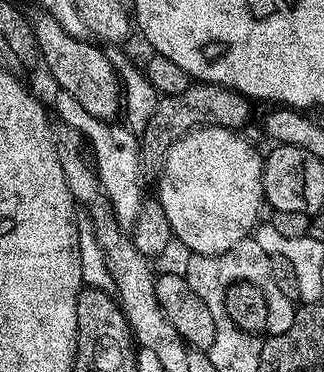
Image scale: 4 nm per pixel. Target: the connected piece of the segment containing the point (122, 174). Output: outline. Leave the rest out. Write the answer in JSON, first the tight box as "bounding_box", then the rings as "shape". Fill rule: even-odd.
{"bounding_box":[55,90,145,226],"shape":[[[60,90],[55,94],[55,108],[63,119],[60,121],[68,127],[78,129],[89,145],[103,192],[111,203],[119,223],[124,226],[134,225],[139,206],[145,199],[145,193],[143,193],[145,169],[143,161],[139,159],[140,137],[129,131],[122,123],[98,120],[89,114],[73,95]]]}

